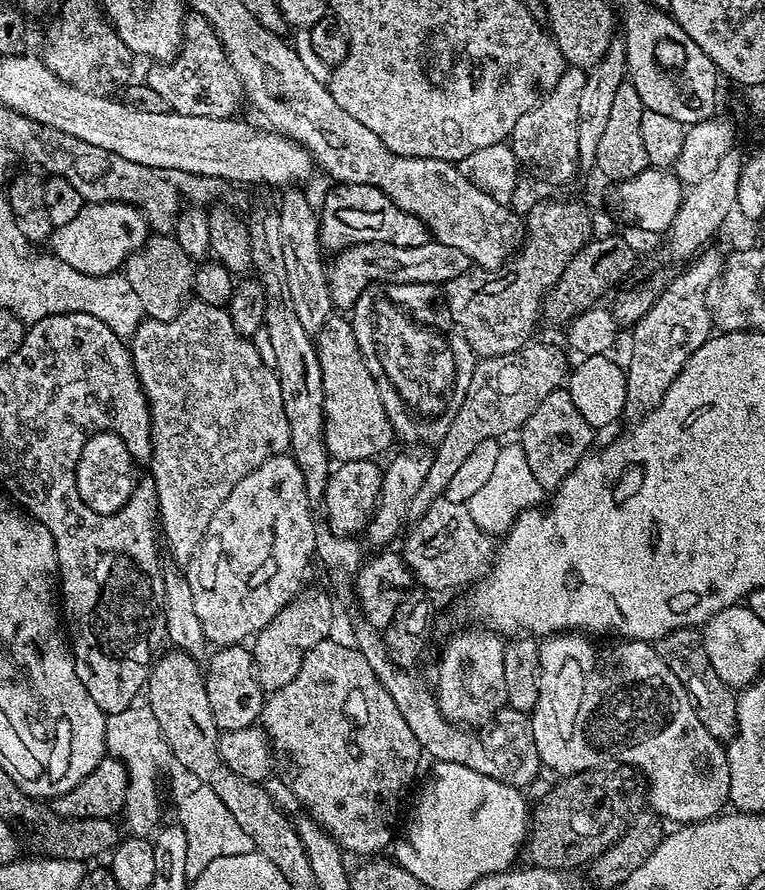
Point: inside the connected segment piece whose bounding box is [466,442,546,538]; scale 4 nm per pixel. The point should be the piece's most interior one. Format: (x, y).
(512, 489)

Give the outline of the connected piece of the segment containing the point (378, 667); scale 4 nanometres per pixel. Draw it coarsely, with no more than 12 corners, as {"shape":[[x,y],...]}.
{"shape":[[372,668],[433,761],[526,786],[542,772],[531,719],[504,710],[479,740],[438,714],[411,671]]}

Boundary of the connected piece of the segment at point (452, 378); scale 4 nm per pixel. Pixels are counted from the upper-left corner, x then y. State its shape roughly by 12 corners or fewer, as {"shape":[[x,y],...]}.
{"shape":[[388,293],[350,319],[392,431],[439,442],[478,357]]}

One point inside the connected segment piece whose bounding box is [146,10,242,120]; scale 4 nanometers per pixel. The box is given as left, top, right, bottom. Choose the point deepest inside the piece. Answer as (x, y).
(200, 81)

